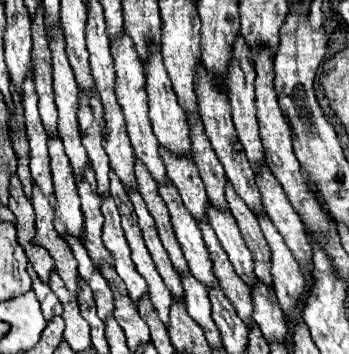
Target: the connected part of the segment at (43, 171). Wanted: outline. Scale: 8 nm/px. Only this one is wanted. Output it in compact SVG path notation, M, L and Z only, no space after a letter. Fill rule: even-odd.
M30 76L24 82L22 96L24 96L22 104L24 104L24 116L26 116L26 134L30 140L30 172L32 172L32 178L36 180L36 186L48 198L52 208L56 208L56 196L54 196L52 172L50 172L50 156L48 156L48 134L38 114L38 96L36 96Z

